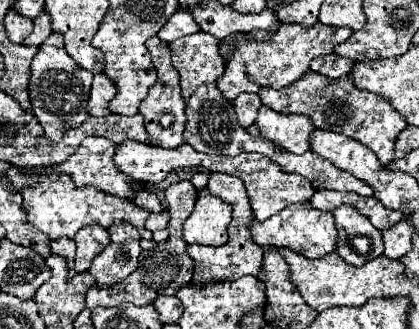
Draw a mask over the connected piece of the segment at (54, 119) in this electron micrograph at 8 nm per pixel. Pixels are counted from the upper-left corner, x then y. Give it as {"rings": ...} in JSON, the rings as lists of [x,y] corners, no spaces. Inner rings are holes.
{"rings":[[[51,34],[41,46],[37,56],[31,62],[31,80],[29,80],[29,98],[33,106],[33,114],[41,122],[45,130],[45,138],[49,142],[61,142],[63,134],[69,128],[81,126],[87,118],[87,102],[89,102],[89,88],[93,82],[93,74],[87,70],[79,70],[77,62],[69,58],[65,52],[63,38],[59,34]]]}

